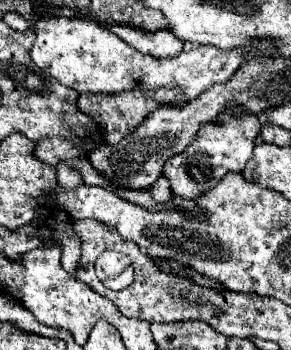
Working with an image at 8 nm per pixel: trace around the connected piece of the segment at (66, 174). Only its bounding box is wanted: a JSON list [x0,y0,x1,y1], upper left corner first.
[56,164,80,188]

